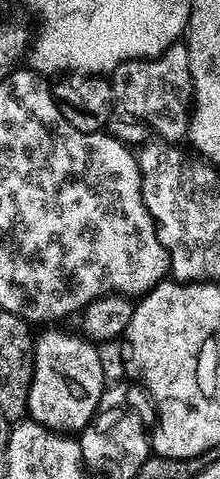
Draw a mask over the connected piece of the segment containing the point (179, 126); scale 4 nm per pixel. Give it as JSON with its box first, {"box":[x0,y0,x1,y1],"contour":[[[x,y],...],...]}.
{"box":[110,43,192,143],"contour":[[[177,43],[166,47],[157,57],[145,57],[139,61],[121,61],[118,68],[110,74],[112,83],[112,103],[117,118],[129,117],[132,121],[141,121],[153,129],[157,138],[180,143],[187,138],[188,125],[192,121],[192,72],[187,44]]]}

